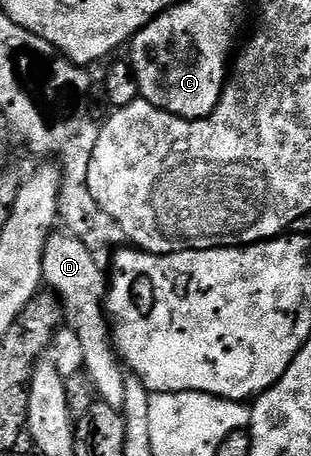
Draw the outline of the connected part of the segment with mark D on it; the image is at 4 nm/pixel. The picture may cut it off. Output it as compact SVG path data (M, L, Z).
M52 233L48 235L43 250L43 282L59 296L66 326L81 337L85 375L99 390L98 398L111 407L122 408L126 395L125 367L115 350L105 310L109 279L95 259L98 259L96 252L82 244L75 235Z

